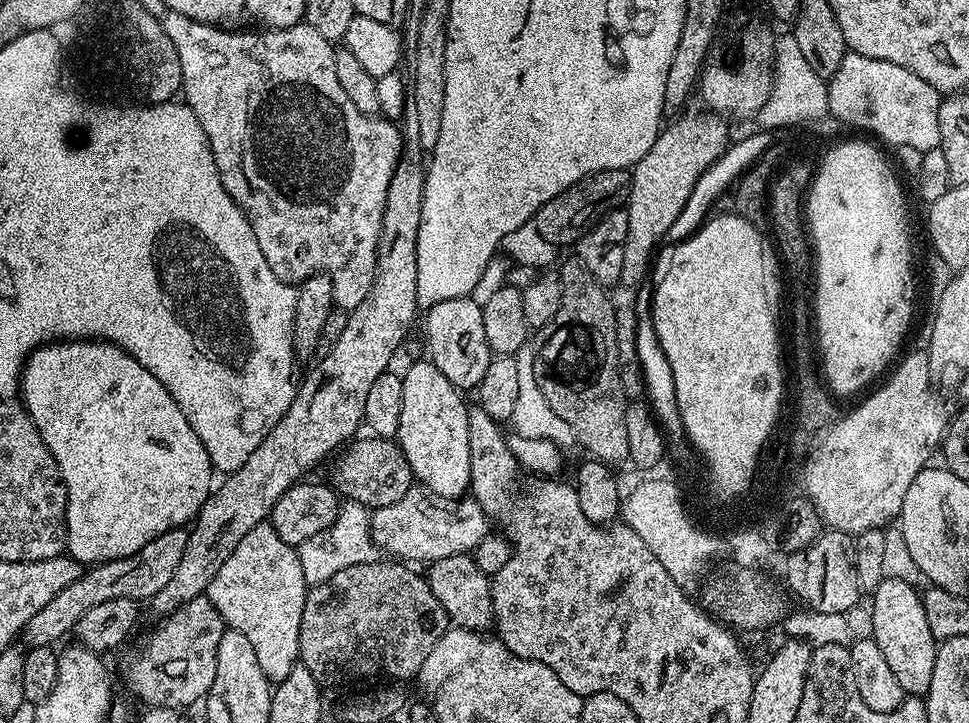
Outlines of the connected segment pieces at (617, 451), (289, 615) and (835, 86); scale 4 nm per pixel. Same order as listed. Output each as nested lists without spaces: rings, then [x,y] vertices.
[[[569,258],[558,269],[558,275],[564,289],[562,306],[558,314],[542,329],[544,345],[536,348],[534,378],[538,378],[538,390],[542,390],[550,410],[558,414],[574,430],[579,447],[588,451],[589,457],[601,460],[603,464],[617,466],[628,460],[629,444],[626,442],[626,397],[620,381],[618,366],[618,346],[616,345],[616,309],[617,305],[607,291],[593,280],[592,276],[580,265],[579,260]]]
[[[265,522],[254,526],[254,530],[234,546],[234,554],[222,562],[206,595],[218,614],[222,614],[225,625],[238,630],[238,634],[250,641],[262,674],[266,674],[268,681],[278,682],[290,674],[300,658],[302,606],[309,587],[302,574],[299,551],[282,542],[278,530],[274,530],[271,522]]]
[[[848,50],[826,85],[828,112],[837,121],[845,120],[864,132],[873,132],[877,141],[885,140],[897,149],[914,146],[925,153],[940,146],[938,110],[942,96],[930,82],[922,82],[918,74],[902,70],[902,66],[894,66],[894,62],[866,58]]]

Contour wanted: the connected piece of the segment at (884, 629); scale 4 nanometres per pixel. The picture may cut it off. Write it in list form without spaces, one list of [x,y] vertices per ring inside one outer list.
[[[884,578],[870,594],[872,600],[871,639],[878,642],[882,655],[890,670],[897,676],[902,690],[908,696],[927,697],[930,690],[930,677],[934,674],[934,658],[938,641],[926,622],[923,595],[916,584],[907,584],[897,578]]]

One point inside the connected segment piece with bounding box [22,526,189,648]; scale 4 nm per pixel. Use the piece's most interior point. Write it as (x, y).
(139, 576)

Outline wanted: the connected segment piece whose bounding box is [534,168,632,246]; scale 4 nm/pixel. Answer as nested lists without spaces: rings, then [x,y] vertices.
[[[623,168],[595,172],[574,182],[574,186],[562,190],[562,194],[550,198],[550,202],[546,202],[537,210],[534,221],[539,233],[547,241],[557,246],[563,244],[572,246],[583,238],[607,212],[613,212],[621,207],[627,201],[630,189],[632,189],[632,178]]]

